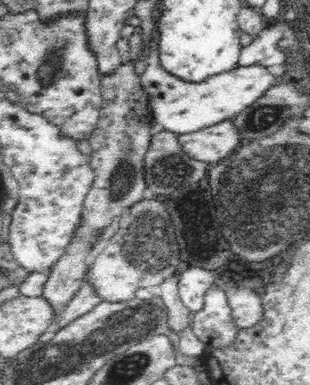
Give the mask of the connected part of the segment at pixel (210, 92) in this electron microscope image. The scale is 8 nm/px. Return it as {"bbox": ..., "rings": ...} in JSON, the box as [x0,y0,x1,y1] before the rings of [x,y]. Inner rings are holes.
{"bbox":[140,29,280,135],"rings":[[[154,29],[153,36],[146,59],[146,69],[140,75],[140,82],[150,97],[148,107],[150,107],[152,123],[156,130],[163,129],[183,135],[211,127],[215,123],[234,118],[240,111],[255,103],[267,89],[280,83],[280,76],[277,77],[267,72],[267,67],[262,65],[247,67],[238,65],[231,71],[211,76],[201,83],[188,82],[163,69],[158,53],[159,32],[156,29]]]}

